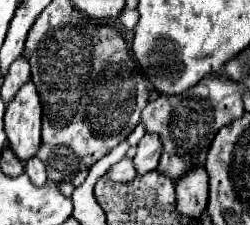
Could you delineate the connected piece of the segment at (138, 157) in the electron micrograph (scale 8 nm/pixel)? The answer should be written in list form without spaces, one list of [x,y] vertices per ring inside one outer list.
[[[145,134],[145,138],[139,142],[137,154],[133,158],[137,176],[143,176],[143,174],[155,170],[159,164],[159,154],[161,154],[159,138],[155,138],[155,134]]]

